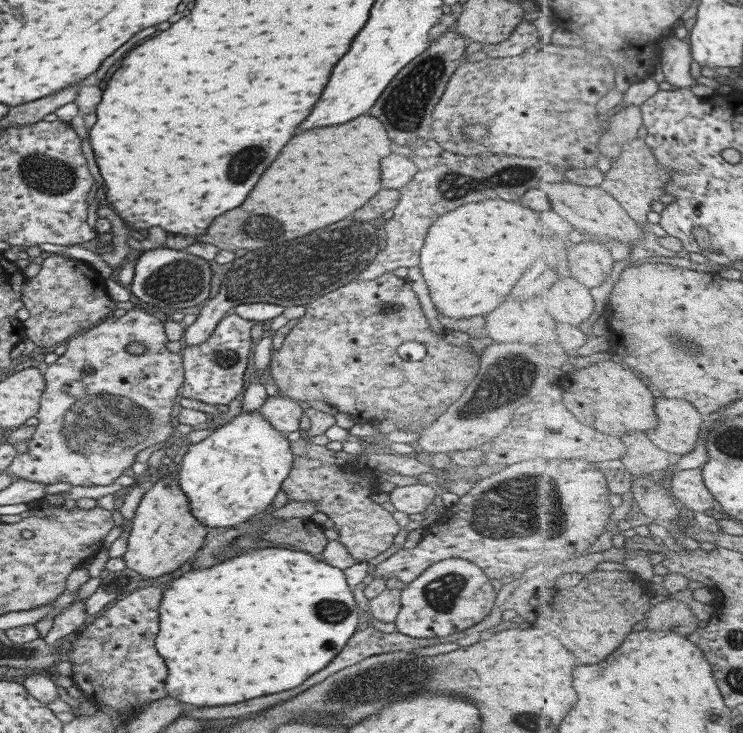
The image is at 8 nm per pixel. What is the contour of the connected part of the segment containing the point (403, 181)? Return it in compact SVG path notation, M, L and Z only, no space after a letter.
M389 154L381 158L381 184L383 188L402 190L409 185L417 168L410 158Z

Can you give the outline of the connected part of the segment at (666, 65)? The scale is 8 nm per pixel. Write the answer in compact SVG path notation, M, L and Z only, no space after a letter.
M675 36L669 37L669 45L661 51L662 72L666 82L677 88L690 87L694 78L691 77L692 46Z

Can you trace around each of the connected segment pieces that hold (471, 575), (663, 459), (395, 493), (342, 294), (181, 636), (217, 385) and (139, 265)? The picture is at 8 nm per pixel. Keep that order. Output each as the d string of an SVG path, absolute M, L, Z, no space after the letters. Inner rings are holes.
M445 558L403 585L400 607L394 624L396 632L413 639L432 639L459 633L477 624L490 613L495 589L486 574L462 558Z
M644 432L623 434L618 441L625 447L620 461L631 476L661 473L673 463L673 454L661 450Z
M416 483L413 485L406 485L395 487L388 493L391 506L399 512L405 514L422 513L431 504L432 498L438 493L435 486L422 485Z
M387 272L371 280L355 278L351 283L307 303L303 316L287 332L278 352L270 355L265 374L285 397L301 402L304 406L309 401L321 401L358 422L371 422L371 419L375 422L375 418L381 422L388 419L397 430L405 430L413 422L419 423L419 428L433 423L462 396L465 387L476 376L479 366L480 356L471 346L450 345L443 338L443 333L436 334L430 330L409 282ZM405 342L419 342L425 347L425 356L420 360L411 360L397 354L397 348Z
M263 548L255 552L241 554L237 558L229 558L227 562L221 562L217 566L211 566L207 570L189 570L181 578L166 583L163 590L163 600L158 607L159 614L159 634L154 639L154 648L157 654L163 658L164 666L167 666L165 682L165 692L167 697L175 698L185 704L193 706L225 706L225 704L237 704L243 700L267 696L267 694L277 694L283 690L291 690L299 686L303 680L307 680L311 674L319 672L321 668L327 666L329 660L333 660L349 638L357 630L357 620L362 614L356 605L351 594L351 588L347 586L343 571L334 566L329 566L323 561L316 560L305 551L285 550L285 548Z
M229 312L217 322L217 326L205 341L191 347L183 346L180 352L183 367L180 390L182 398L197 400L214 407L227 406L229 402L240 397L243 391L243 372L249 352L252 352L249 350L253 341L249 337L249 330L254 323Z
M167 247L145 250L135 262L128 292L135 298L159 308L189 308L207 299L211 280L208 262Z

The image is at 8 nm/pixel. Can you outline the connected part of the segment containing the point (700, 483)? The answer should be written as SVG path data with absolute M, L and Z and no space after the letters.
M702 466L675 472L671 491L680 504L692 511L711 510L716 500L705 484Z

